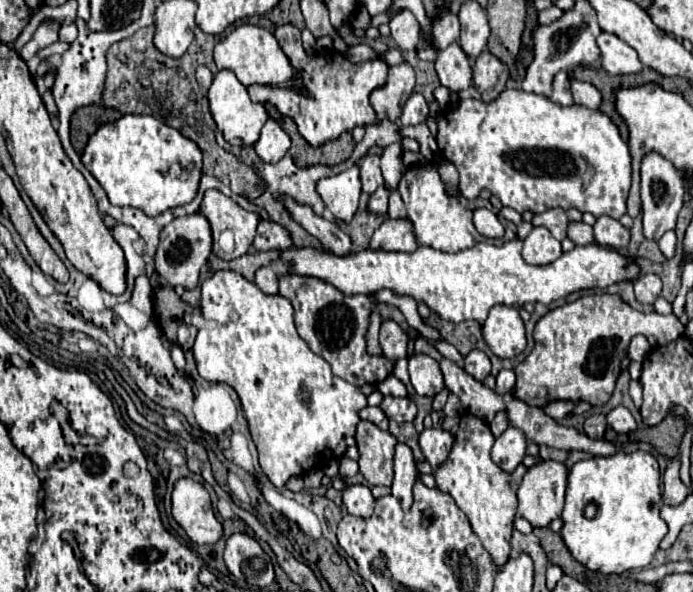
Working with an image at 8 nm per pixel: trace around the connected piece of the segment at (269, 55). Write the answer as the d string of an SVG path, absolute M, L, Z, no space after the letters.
M241 24L231 34L227 34L221 42L215 46L215 64L219 70L231 70L239 78L241 84L271 84L271 86L301 86L299 80L295 80L295 70L289 66L289 58L279 48L275 36L253 24Z

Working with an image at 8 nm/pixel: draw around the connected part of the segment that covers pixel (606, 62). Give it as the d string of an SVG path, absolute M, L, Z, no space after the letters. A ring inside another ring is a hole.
M601 32L597 38L597 46L601 50L601 64L609 74L637 74L643 64L637 56L637 50L631 48L621 38Z

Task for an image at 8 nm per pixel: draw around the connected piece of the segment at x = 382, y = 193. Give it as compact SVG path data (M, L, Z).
M379 186L379 188L375 190L375 194L371 196L367 208L369 208L371 212L375 212L375 214L385 214L385 212L387 212L387 200L389 200L389 194L391 194L391 188Z

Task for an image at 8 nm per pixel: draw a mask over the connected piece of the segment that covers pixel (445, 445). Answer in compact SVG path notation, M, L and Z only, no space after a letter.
M425 428L419 434L419 448L427 458L427 462L433 466L433 470L441 466L441 462L447 458L451 444L453 444L453 436L443 428Z

